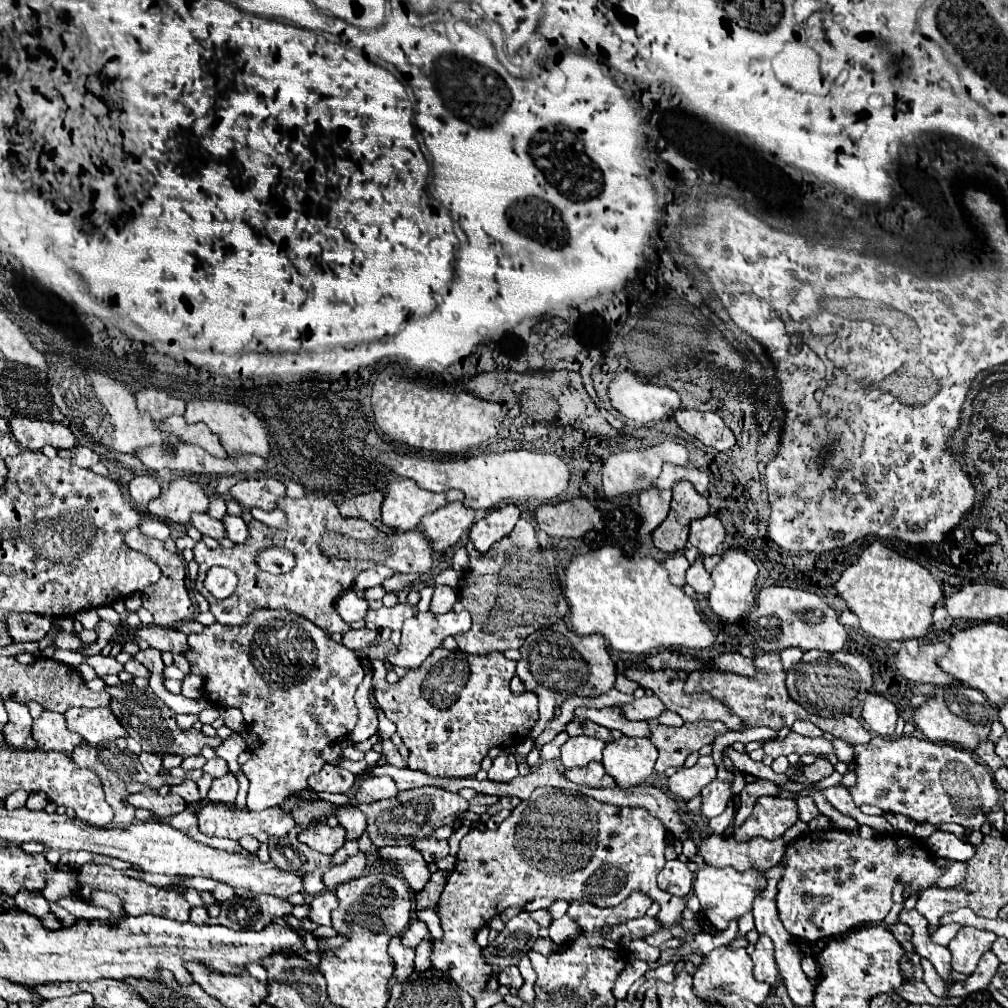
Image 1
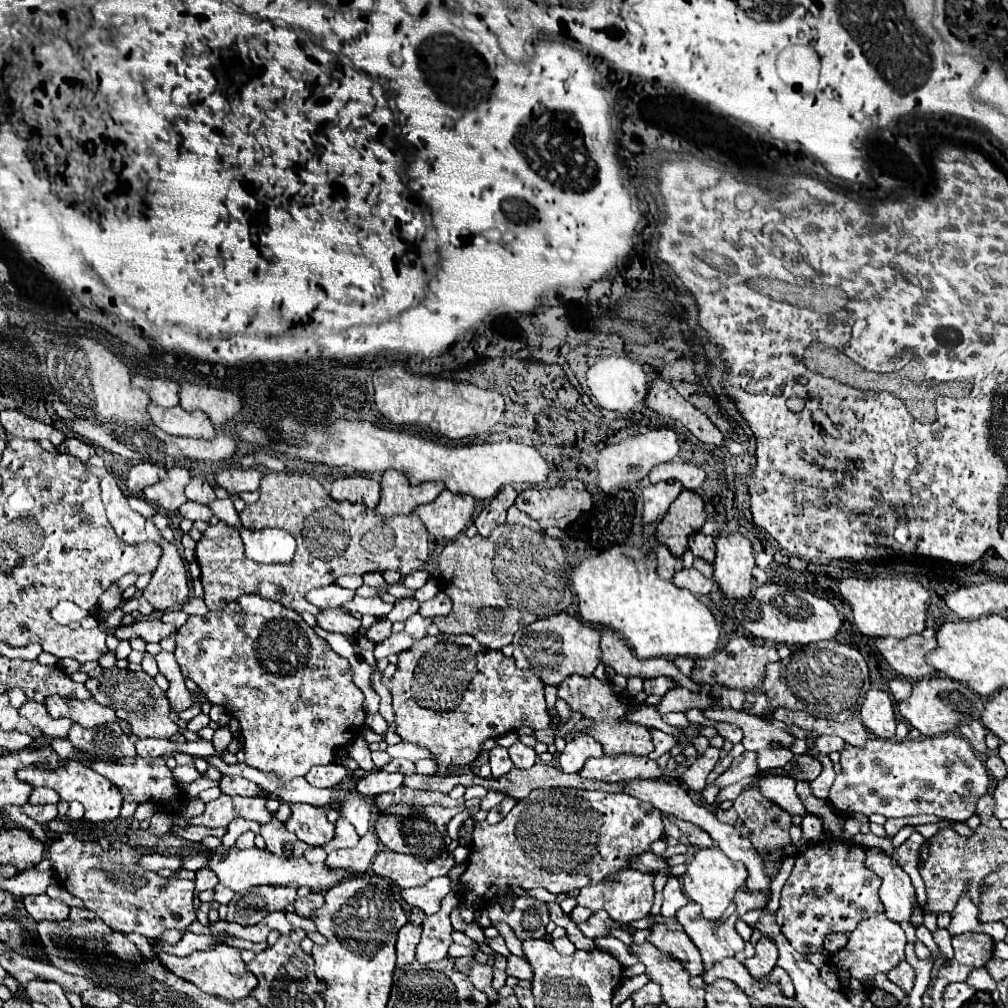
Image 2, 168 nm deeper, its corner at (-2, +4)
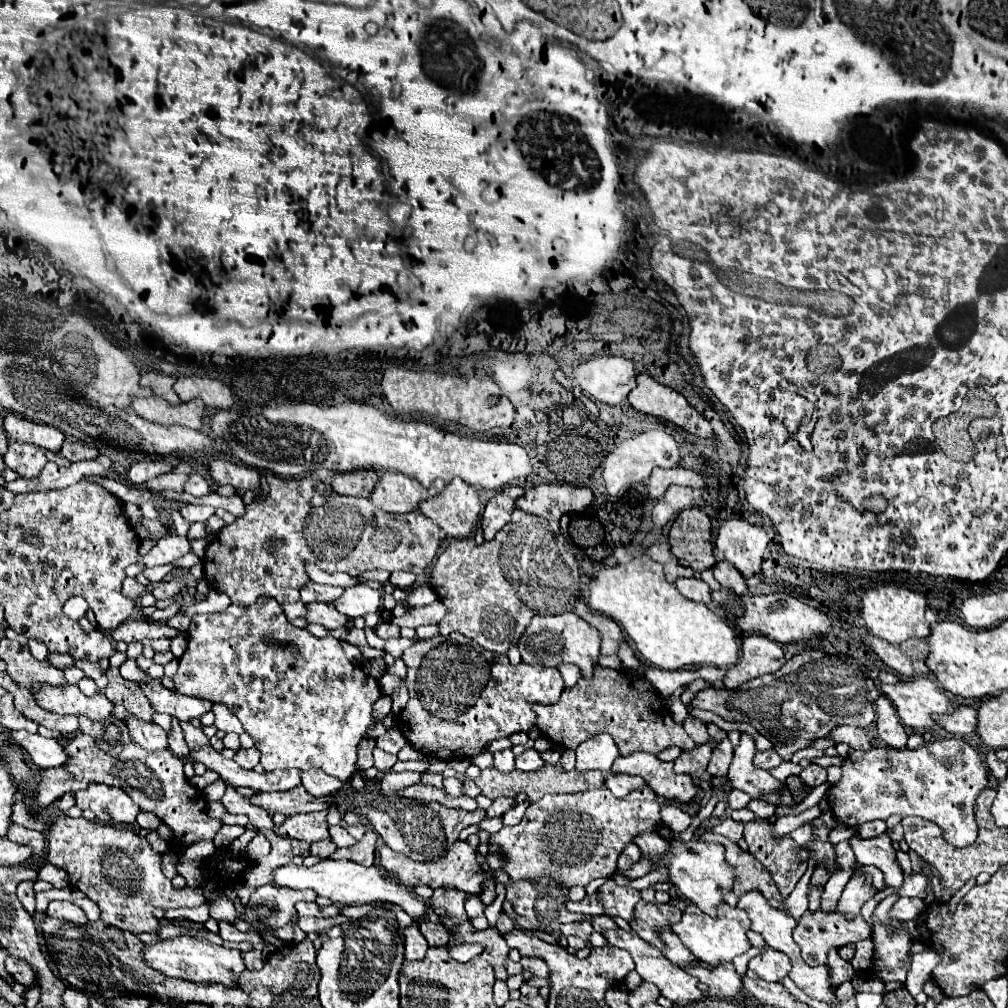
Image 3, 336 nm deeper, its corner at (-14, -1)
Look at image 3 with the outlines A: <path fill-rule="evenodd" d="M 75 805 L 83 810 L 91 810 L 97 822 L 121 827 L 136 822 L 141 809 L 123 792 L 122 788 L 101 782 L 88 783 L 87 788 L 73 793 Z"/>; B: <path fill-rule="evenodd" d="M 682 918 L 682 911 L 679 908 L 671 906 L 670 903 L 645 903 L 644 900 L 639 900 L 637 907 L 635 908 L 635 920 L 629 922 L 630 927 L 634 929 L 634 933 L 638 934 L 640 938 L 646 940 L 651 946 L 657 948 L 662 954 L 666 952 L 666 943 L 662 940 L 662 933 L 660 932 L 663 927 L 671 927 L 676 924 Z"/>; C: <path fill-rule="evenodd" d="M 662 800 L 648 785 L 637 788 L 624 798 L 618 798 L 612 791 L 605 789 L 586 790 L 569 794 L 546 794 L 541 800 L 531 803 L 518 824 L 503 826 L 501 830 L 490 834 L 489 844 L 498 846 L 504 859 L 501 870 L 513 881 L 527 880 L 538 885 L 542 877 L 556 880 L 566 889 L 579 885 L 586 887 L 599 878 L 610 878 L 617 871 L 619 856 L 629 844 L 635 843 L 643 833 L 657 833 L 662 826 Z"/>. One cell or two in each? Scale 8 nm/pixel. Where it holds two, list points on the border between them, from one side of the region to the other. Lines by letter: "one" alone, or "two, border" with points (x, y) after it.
A: one
B: one
C: one

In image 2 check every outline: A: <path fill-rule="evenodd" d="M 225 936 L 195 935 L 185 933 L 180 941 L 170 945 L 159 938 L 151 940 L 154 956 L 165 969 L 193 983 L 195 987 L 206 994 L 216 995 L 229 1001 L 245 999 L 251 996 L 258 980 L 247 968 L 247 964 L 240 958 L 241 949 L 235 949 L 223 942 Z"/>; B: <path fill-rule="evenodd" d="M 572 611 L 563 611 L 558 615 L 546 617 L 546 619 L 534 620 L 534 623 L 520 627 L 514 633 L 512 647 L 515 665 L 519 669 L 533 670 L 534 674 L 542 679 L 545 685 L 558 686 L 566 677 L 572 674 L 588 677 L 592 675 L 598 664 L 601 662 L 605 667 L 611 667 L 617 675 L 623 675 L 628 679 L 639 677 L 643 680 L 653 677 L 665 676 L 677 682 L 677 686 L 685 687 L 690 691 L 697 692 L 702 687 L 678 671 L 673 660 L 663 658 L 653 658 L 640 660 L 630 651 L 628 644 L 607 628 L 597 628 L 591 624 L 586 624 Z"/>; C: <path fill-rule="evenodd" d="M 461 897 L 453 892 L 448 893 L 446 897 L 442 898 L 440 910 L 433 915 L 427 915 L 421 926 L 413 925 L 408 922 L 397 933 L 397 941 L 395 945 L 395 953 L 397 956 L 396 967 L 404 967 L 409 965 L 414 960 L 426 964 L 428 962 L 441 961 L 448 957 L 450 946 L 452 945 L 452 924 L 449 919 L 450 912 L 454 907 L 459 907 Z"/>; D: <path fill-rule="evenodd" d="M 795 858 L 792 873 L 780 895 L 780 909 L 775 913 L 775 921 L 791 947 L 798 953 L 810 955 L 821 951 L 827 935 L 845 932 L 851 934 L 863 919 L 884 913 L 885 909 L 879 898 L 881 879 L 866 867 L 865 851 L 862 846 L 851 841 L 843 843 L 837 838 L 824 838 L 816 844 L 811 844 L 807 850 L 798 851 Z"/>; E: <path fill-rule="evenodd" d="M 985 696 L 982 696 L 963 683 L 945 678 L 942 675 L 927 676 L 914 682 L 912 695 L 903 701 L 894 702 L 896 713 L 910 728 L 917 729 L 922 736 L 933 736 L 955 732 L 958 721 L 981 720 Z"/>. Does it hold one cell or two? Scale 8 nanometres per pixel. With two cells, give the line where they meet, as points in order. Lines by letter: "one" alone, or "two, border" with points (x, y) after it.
A: two, border (223, 942), (203, 950), (194, 950), (185, 955), (171, 954), (154, 949)
B: two, border (599, 628), (599, 658), (601, 661)
C: two, border (421, 926), (420, 937), (415, 948), (415, 959)
D: one
E: one

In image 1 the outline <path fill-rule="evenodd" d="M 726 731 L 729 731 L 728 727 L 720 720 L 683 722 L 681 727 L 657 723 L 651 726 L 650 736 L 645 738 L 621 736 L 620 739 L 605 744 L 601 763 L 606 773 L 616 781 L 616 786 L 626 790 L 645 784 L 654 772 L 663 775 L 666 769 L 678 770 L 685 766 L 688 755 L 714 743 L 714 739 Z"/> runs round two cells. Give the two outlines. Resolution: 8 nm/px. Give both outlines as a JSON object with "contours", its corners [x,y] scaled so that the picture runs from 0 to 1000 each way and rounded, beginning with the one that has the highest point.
{"contours":[[[[714,714],[678,716],[676,721],[656,717],[646,720],[645,730],[641,732],[653,743],[650,766],[658,769],[661,763],[673,764],[680,760],[683,749],[708,737],[708,733],[720,725],[722,721]]],[[[616,730],[600,738],[599,764],[616,784],[640,778],[650,766],[653,743],[640,732]]]]}

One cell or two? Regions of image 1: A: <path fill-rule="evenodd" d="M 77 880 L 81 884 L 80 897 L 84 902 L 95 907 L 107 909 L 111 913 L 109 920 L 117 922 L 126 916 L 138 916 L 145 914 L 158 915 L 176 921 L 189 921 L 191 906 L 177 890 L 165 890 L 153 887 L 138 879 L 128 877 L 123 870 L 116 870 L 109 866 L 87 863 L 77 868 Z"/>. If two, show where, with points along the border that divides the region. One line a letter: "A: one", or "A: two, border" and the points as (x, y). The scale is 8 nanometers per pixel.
A: two, border (89, 901), (90, 895), (96, 889), (108, 890), (117, 896), (123, 904), (127, 915)

